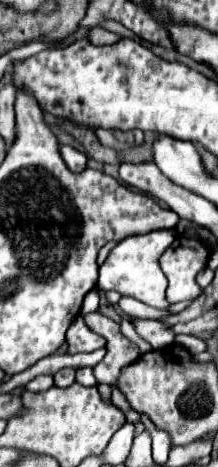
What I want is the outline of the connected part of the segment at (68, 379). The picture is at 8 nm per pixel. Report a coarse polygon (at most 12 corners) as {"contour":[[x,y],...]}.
{"contour":[[63,368],[55,374],[55,386],[75,382],[75,370]]}

